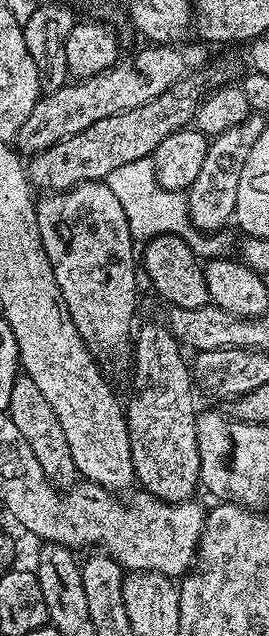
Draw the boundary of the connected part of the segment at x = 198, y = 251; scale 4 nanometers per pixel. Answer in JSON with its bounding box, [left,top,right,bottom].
[105,157,235,260]

